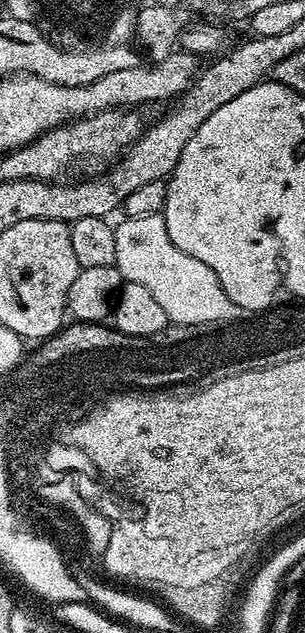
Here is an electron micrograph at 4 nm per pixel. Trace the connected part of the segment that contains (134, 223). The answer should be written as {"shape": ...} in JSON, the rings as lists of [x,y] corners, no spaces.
{"shape":[[[161,213],[125,217],[115,225],[115,264],[122,278],[139,283],[155,295],[155,300],[167,311],[174,326],[201,324],[213,327],[222,322],[234,322],[243,310],[231,300],[219,283],[215,271],[199,259],[191,259],[187,251],[179,251],[167,235],[167,223]]]}

